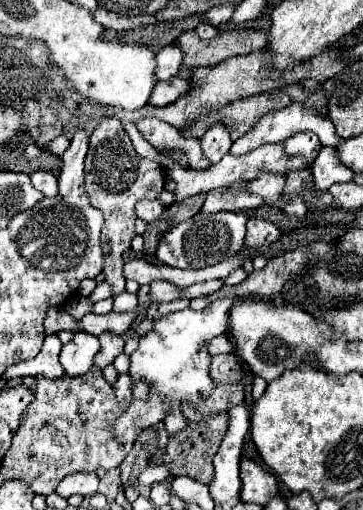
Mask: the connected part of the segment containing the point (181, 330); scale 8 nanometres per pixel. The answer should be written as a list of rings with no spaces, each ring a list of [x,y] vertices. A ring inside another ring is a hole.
[[[236,298],[216,300],[204,310],[180,310],[162,316],[154,322],[154,330],[140,338],[138,350],[130,356],[130,374],[134,380],[146,380],[166,400],[166,412],[174,402],[190,402],[196,406],[212,390],[212,378],[208,374],[208,350],[206,342],[228,328],[228,310]]]

